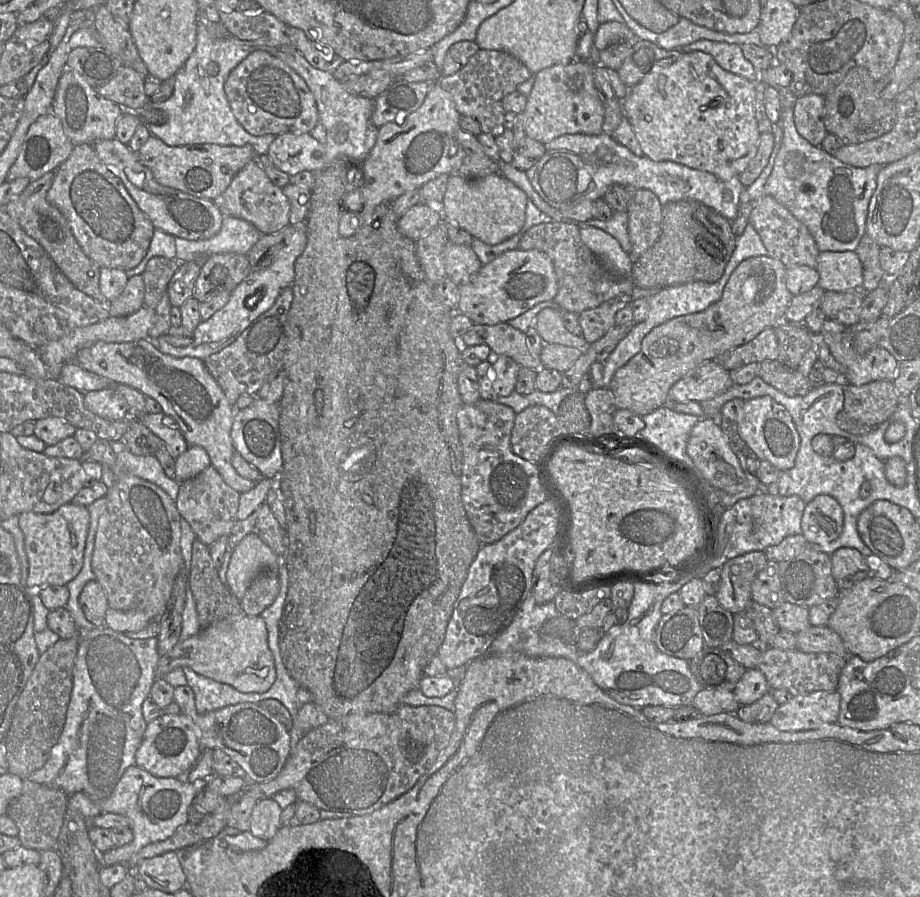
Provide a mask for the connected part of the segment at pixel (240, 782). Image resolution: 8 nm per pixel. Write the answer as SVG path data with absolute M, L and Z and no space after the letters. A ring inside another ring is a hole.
M132 765L125 770L108 798L94 802L85 794L77 792L68 797L67 809L79 811L88 820L92 820L102 813L116 813L129 818L129 828L132 829L133 840L124 846L114 847L98 855L100 866L110 866L126 863L146 845L166 840L172 836L179 826L188 822L189 807L193 804L197 793L205 787L228 797L239 792L247 783L248 780L239 777L216 774L192 783L182 783L176 777L156 777L137 765Z

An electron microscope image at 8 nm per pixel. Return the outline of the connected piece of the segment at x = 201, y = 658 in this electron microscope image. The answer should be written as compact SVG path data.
M242 615L228 617L203 628L196 635L179 641L167 654L159 658L156 678L176 668L189 667L197 674L231 685L242 693L266 692L274 683L274 658L268 646L268 632L264 619Z

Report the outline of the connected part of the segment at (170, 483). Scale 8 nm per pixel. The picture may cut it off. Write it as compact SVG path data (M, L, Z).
M125 449L116 454L117 461L131 474L156 484L162 488L171 499L177 499L180 482L169 478L155 456L135 455Z

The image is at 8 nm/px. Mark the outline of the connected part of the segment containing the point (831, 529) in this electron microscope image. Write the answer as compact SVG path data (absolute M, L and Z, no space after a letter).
M820 494L806 503L802 519L802 535L809 544L823 545L842 532L843 511L832 496Z

